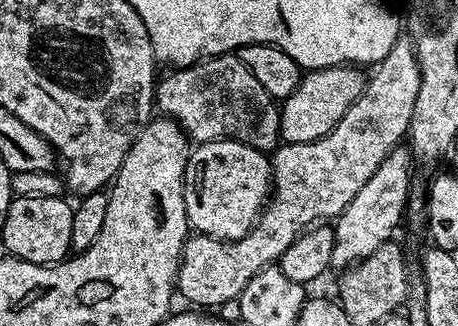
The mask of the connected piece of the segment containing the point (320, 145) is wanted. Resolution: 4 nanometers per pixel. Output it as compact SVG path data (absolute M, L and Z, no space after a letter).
M397 40L391 51L372 66L359 99L351 103L347 115L335 123L330 133L311 143L281 143L272 150L271 196L250 233L238 241L190 236L181 252L176 292L180 296L182 293L193 307L218 307L235 300L254 275L259 275L266 265L280 262L283 251L297 237L318 223L337 218L359 195L363 183L375 175L379 163L406 140L420 82L421 68L412 41Z

